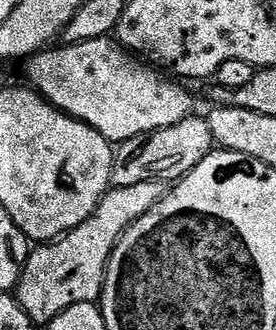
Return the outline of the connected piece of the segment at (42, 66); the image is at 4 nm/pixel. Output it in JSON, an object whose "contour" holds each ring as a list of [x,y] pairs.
{"contour":[[[109,37],[53,45],[28,56],[26,63],[29,64],[25,75],[32,90],[63,113],[94,127],[114,145],[179,125],[179,121],[194,114],[193,99],[185,88],[188,86],[142,61]]]}

